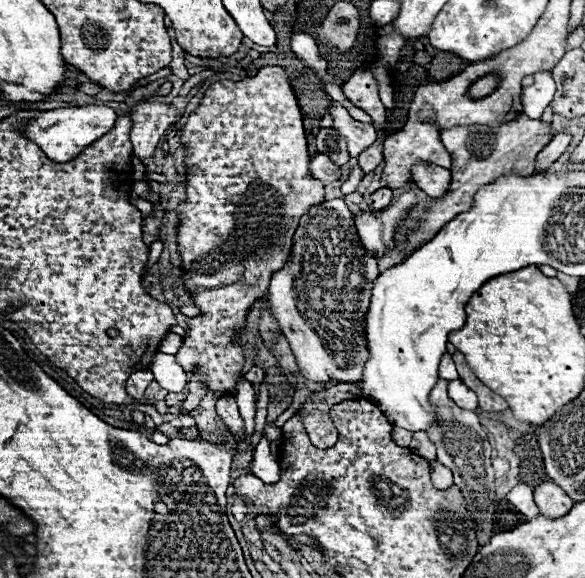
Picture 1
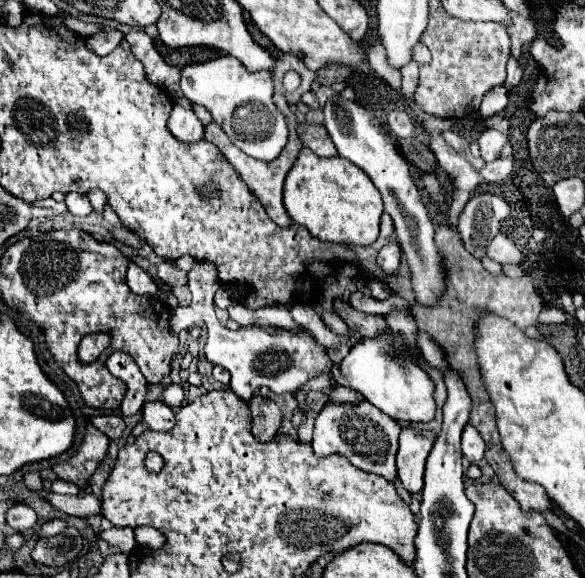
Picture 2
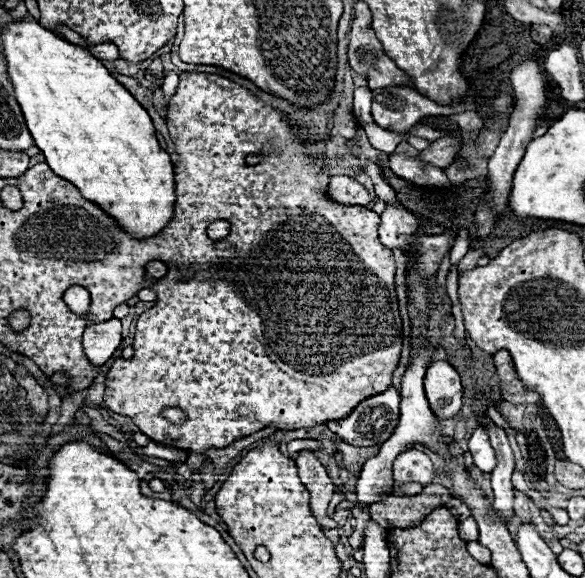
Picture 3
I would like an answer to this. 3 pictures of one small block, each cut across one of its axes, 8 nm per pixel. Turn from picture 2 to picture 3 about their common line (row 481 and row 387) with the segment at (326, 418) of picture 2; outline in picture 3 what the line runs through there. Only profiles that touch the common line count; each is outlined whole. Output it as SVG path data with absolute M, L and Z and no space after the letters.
M390 386L386 392L380 392L376 396L370 396L366 400L362 400L346 418L342 420L328 420L328 428L332 430L332 434L336 434L338 438L346 440L348 444L354 444L354 446L376 446L376 444L382 444L386 442L396 424L398 424L398 418L400 418L400 394L394 386Z

